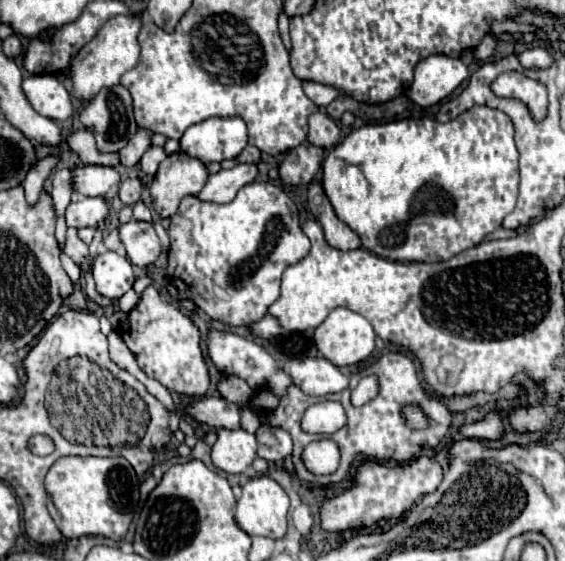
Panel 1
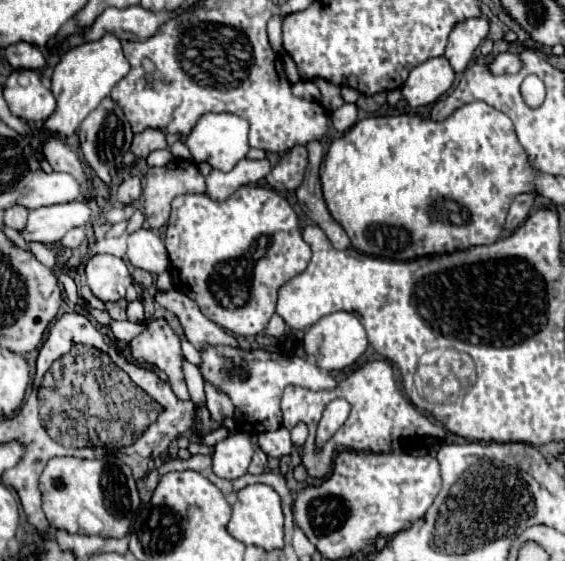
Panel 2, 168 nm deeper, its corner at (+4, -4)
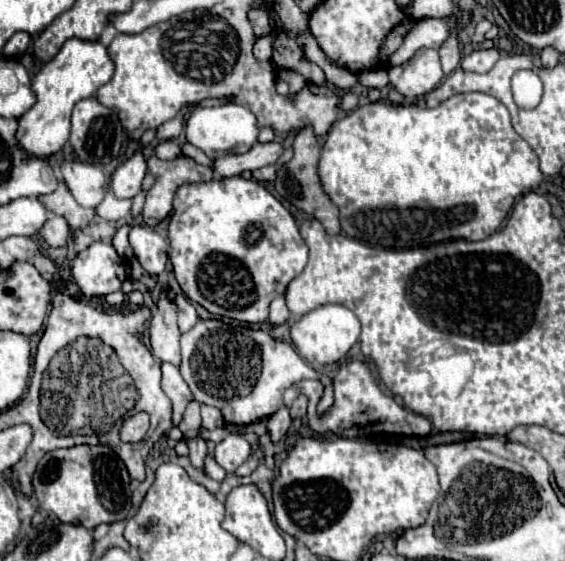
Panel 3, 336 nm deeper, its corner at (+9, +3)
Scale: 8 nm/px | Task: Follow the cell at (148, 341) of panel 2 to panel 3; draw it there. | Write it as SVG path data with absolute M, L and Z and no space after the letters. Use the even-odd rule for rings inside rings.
M162 363L162 391L170 397L172 401L172 411L174 411L174 425L180 423L182 413L186 409L186 405L192 399L192 393L188 389L188 385L184 383L178 367L170 365L170 363Z

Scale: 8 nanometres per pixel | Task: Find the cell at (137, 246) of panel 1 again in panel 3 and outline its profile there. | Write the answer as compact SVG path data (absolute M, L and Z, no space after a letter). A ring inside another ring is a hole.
M132 225L130 245L144 271L160 275L168 263L168 243L148 225Z

